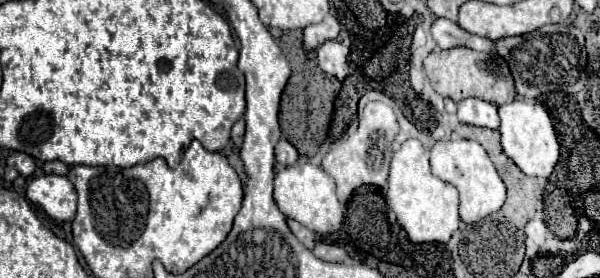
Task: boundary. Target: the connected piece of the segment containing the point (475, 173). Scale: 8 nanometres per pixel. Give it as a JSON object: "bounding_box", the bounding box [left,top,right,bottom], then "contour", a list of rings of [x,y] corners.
{"bounding_box":[430,140,506,224],"contour":[[[440,140],[432,148],[430,156],[432,174],[442,178],[444,182],[452,184],[460,194],[460,220],[466,224],[474,224],[488,214],[502,208],[506,198],[506,186],[498,176],[492,160],[488,158],[486,150],[472,140]]]}

